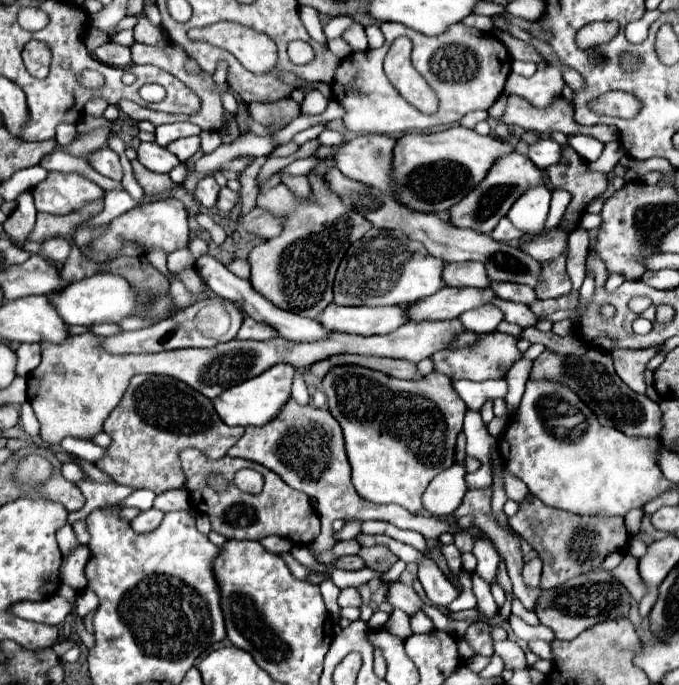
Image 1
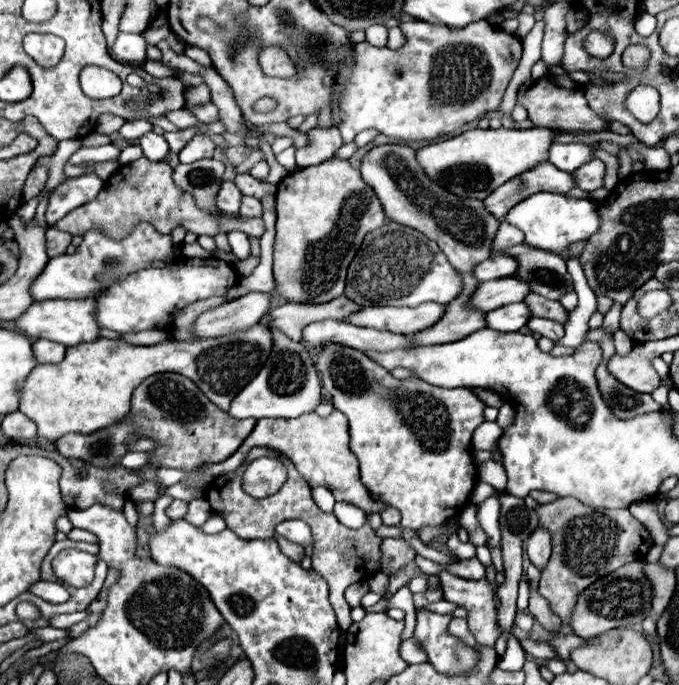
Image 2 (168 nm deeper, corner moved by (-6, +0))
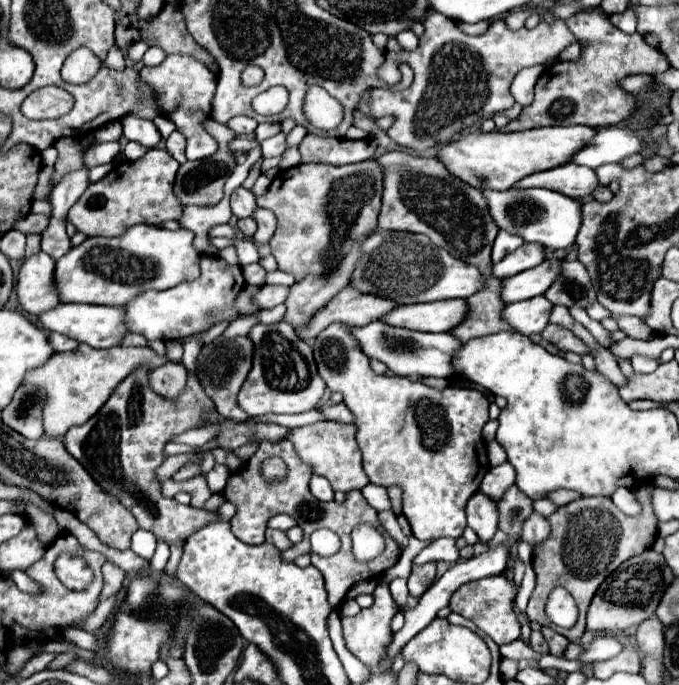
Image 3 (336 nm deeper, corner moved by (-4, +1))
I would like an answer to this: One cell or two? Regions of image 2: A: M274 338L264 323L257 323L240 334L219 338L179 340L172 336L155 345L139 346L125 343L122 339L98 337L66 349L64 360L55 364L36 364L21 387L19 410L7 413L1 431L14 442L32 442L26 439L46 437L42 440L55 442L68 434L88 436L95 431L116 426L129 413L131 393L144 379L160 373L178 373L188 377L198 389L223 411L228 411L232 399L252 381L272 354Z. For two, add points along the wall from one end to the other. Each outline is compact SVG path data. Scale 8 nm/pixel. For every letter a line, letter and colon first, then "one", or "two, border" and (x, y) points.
A: two, border (19, 409), (36, 425), (38, 436)

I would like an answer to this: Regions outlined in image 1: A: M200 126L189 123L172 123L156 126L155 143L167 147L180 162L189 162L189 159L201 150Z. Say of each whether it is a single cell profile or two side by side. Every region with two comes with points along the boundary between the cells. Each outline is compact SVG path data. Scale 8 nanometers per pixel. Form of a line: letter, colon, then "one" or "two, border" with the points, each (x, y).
A: two, border (198, 136), (190, 135), (175, 138), (166, 146)

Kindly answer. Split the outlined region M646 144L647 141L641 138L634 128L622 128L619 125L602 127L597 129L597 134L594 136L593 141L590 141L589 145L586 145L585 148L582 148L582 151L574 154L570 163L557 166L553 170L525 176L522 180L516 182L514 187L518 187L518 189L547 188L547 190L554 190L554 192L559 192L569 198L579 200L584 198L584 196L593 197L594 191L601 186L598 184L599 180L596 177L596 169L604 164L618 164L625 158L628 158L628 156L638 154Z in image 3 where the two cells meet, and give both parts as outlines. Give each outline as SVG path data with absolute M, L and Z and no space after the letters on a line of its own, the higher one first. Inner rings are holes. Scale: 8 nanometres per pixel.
M619 125L602 127L597 129L593 141L574 154L571 161L596 171L599 166L618 164L628 156L638 154L646 144L647 141L634 128Z
M572 161L553 170L537 172L525 176L514 184L518 189L547 188L564 194L569 198L581 200L584 196L593 197L594 191L601 185L598 184L596 171L588 166L573 164Z

